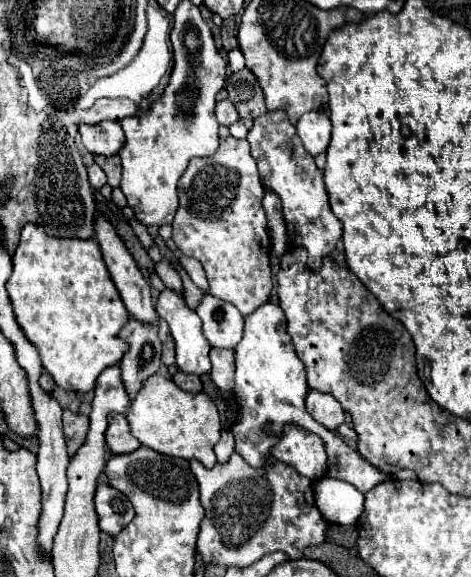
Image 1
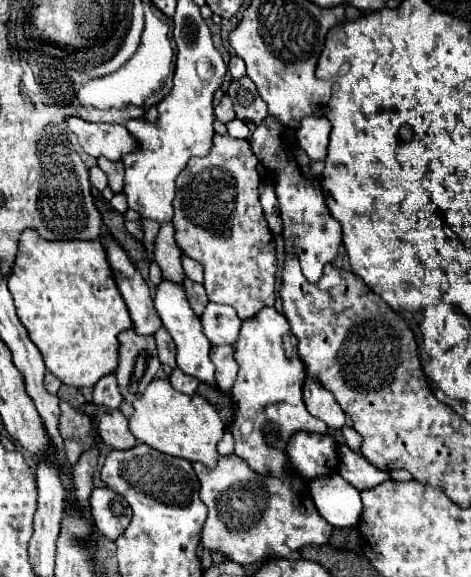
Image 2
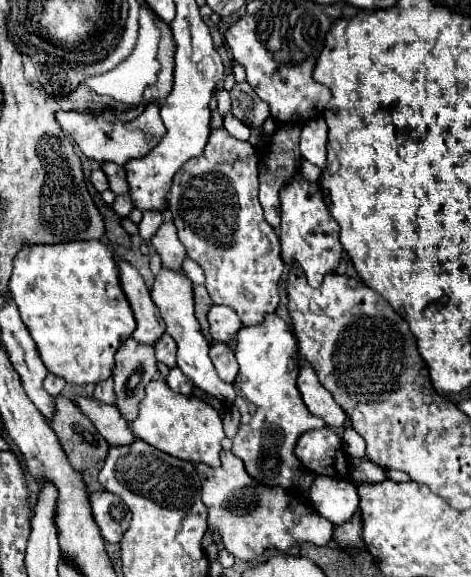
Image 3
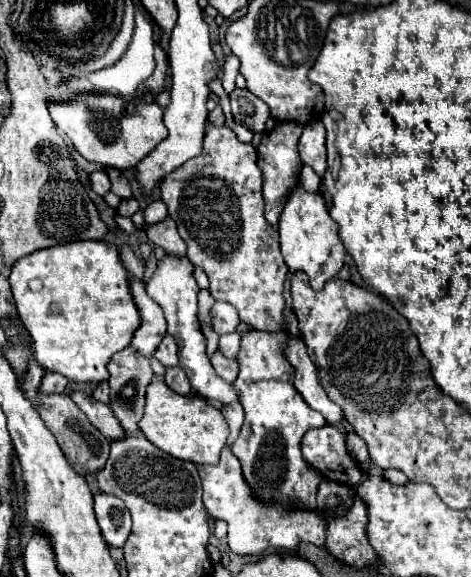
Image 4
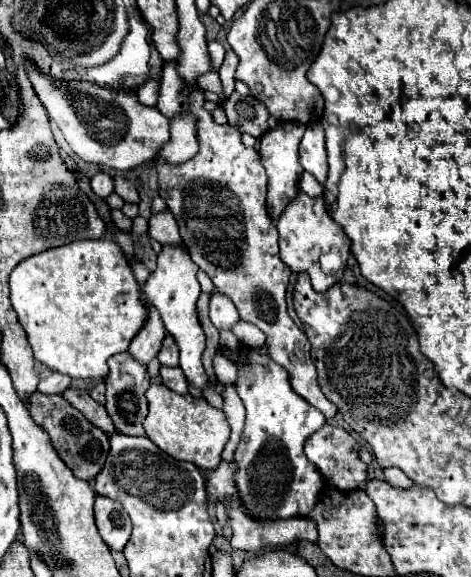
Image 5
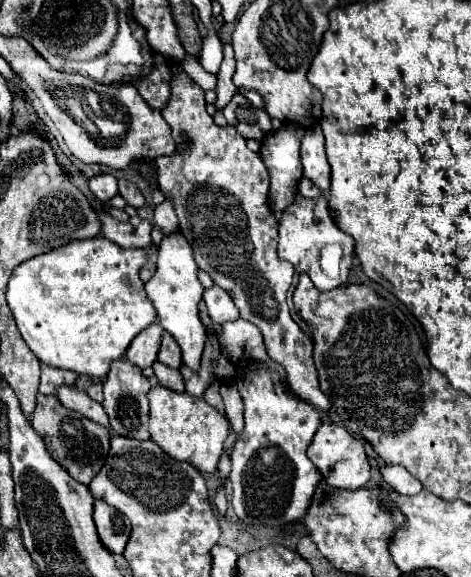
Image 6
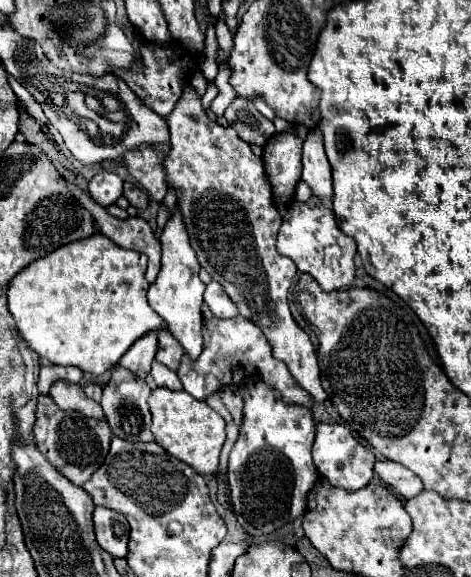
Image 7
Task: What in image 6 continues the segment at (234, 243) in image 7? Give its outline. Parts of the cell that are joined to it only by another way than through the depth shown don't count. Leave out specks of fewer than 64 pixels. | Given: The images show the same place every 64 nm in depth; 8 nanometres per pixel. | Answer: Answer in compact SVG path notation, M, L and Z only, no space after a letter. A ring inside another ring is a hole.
M172 76L172 98L168 106L162 110L164 120L172 128L172 138L176 142L176 152L172 156L160 156L156 160L158 184L168 200L172 200L174 210L180 220L180 232L186 236L188 244L194 250L196 264L210 274L214 284L224 288L234 300L240 318L256 324L262 330L264 344L268 356L282 364L288 374L288 384L302 400L318 406L322 410L330 408L328 396L318 386L318 372L312 358L312 340L308 334L300 330L300 326L292 320L286 292L292 284L294 268L286 260L280 260L276 254L278 240L278 220L268 204L268 172L260 154L252 152L246 146L246 140L232 126L218 126L212 116L206 112L204 90L190 76Z

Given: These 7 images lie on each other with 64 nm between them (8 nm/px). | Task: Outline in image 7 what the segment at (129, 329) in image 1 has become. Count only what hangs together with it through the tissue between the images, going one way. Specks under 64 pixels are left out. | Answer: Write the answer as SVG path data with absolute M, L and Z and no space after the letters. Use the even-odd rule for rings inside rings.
M114 366L112 370L112 378L104 388L102 394L102 410L104 416L114 432L114 436L128 440L128 442L152 442L154 434L150 432L150 424L152 424L152 416L148 410L148 396L150 396L150 388L144 384L144 380L138 380L136 376L132 376L132 372L124 370L122 366Z

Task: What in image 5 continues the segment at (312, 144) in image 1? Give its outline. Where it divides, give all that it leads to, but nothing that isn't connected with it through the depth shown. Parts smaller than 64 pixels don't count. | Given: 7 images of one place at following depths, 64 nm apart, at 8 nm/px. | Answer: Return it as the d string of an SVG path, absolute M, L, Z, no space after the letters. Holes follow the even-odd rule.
M320 122L306 126L304 138L300 142L300 164L318 182L326 182L328 164L326 164L326 148L324 148L324 128Z

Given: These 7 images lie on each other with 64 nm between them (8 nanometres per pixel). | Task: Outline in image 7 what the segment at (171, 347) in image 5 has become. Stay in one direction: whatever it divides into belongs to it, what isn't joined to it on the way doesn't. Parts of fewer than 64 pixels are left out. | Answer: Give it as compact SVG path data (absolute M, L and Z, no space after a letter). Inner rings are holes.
M160 330L160 332L158 332L156 360L176 372L182 354L184 354L184 348L180 348L180 342L178 342L168 330Z

